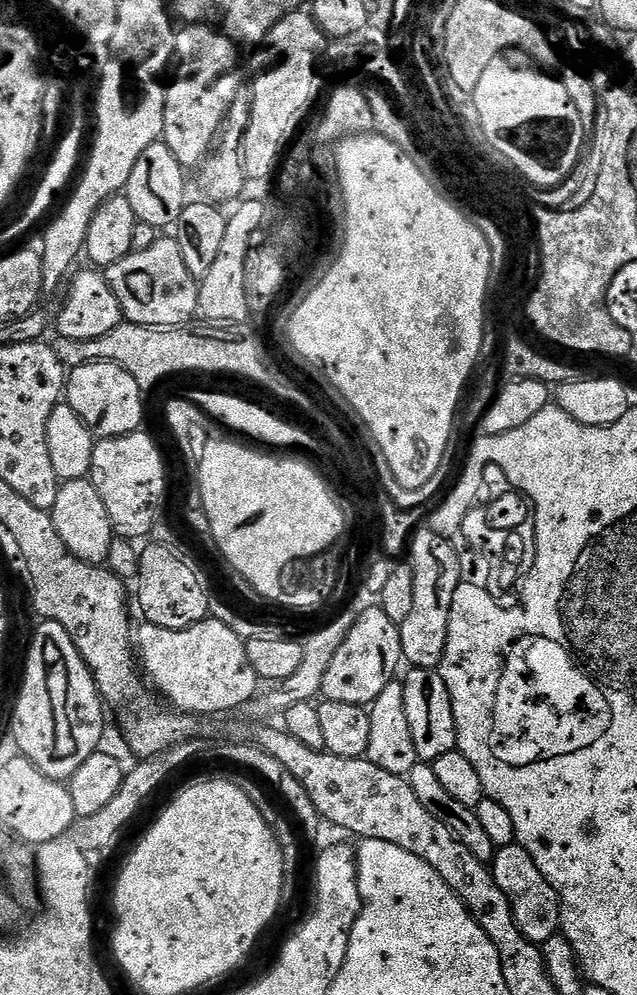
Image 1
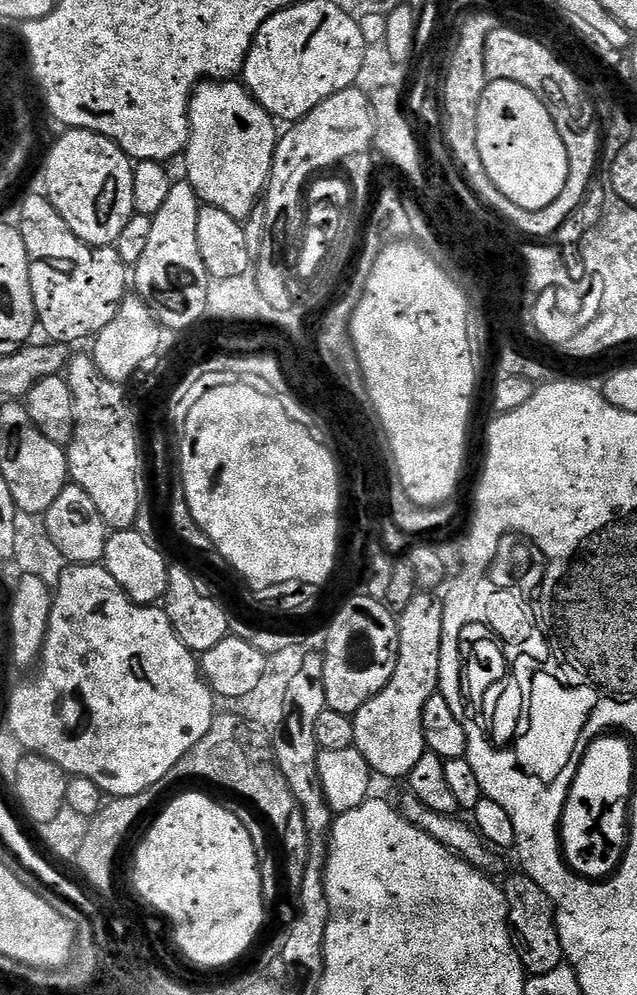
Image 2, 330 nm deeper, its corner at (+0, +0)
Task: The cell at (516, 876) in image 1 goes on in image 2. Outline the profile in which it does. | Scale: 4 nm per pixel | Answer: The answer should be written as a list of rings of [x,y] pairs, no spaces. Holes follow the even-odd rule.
[[[523,874],[510,877],[503,889],[504,899],[508,901],[508,927],[512,933],[512,944],[525,973],[528,976],[550,974],[550,970],[561,967],[566,957],[556,929],[556,908],[551,898],[530,877]]]

